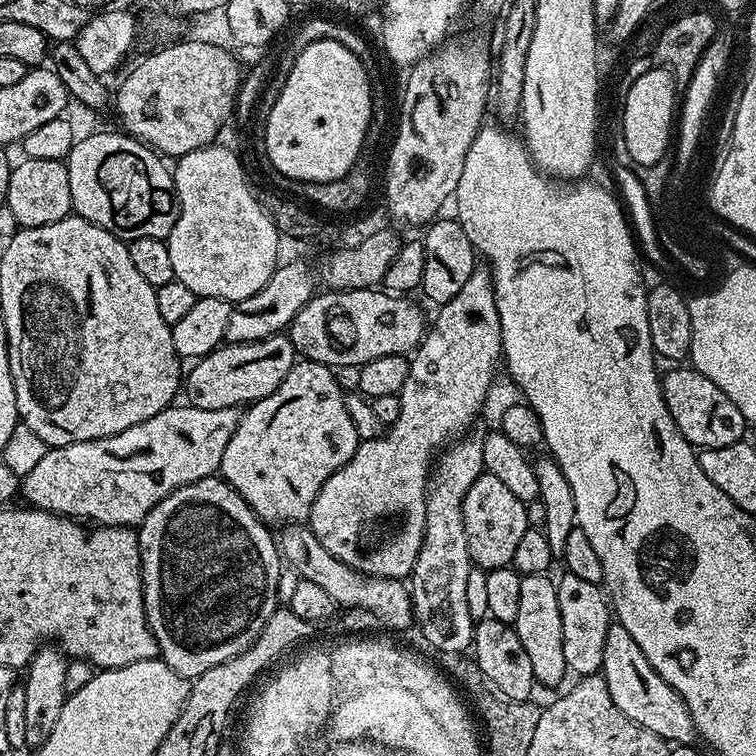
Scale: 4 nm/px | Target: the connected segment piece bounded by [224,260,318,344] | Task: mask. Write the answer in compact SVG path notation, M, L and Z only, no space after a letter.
M292 260L281 263L276 273L258 290L258 294L250 294L250 298L235 301L232 313L230 314L230 326L226 326L225 341L230 344L238 342L254 342L267 336L274 336L283 333L291 324L292 320L310 302L318 288L318 280L308 269L304 260Z

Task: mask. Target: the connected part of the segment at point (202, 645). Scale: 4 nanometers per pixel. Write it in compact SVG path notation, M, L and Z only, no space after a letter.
M219 475L207 476L198 482L190 482L186 486L178 486L146 518L138 525L138 535L140 537L140 573L142 574L142 590L144 591L144 609L150 630L156 639L159 659L170 665L178 675L185 678L195 678L210 670L211 667L218 666L228 659L234 658L238 654L246 651L258 638L263 630L267 619L278 607L276 601L276 587L280 584L280 568L282 569L282 557L278 551L277 541L271 536L269 525L260 520L252 513L252 508L244 501L234 489L226 483Z

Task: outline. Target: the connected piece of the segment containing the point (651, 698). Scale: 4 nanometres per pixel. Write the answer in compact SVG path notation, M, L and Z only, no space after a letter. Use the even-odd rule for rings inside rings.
M613 622L606 630L600 672L606 682L606 690L610 690L610 698L614 698L614 706L618 706L626 718L638 722L638 726L658 734L673 745L692 746L697 743L696 723L686 702L666 683L662 674L650 666L646 654L642 654L638 642L634 642L630 635L630 630L618 622Z

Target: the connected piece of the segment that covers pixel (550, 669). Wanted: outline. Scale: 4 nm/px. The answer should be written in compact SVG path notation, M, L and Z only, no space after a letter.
M548 574L523 577L522 603L518 606L518 618L514 625L541 685L556 684L566 676L566 658L562 655L562 614L558 614L556 580L550 577Z

